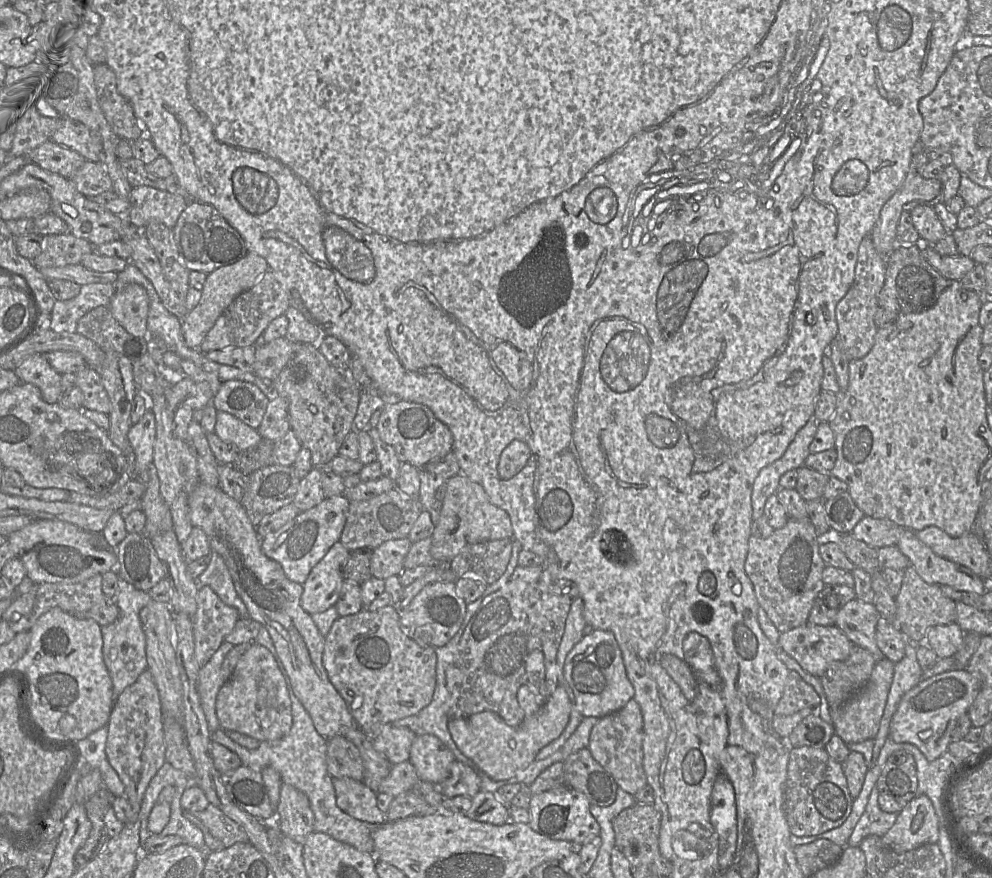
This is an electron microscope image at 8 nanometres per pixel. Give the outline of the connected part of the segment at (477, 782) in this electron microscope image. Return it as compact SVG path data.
M455 760L450 765L448 776L438 785L438 789L444 798L473 798L481 790L481 779L471 767Z

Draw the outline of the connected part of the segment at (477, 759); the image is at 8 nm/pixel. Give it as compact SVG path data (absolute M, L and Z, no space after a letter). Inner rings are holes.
M526 685L518 689L517 699L525 712L525 719L516 727L508 725L492 711L448 721L449 732L458 749L495 781L508 780L529 766L542 748L562 734L570 719L571 702L565 688L560 685L543 706L538 706L535 695Z

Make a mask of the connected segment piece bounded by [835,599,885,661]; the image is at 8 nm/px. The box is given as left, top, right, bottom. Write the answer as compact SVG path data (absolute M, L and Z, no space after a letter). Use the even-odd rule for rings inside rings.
M853 599L837 612L835 626L856 646L868 650L876 661L885 658L877 646L875 633L881 615L872 603Z

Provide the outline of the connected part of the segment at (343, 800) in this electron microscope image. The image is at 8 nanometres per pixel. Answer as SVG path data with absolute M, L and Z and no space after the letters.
M333 778L337 806L346 814L372 826L386 822L385 814L377 806L377 793L363 781Z

